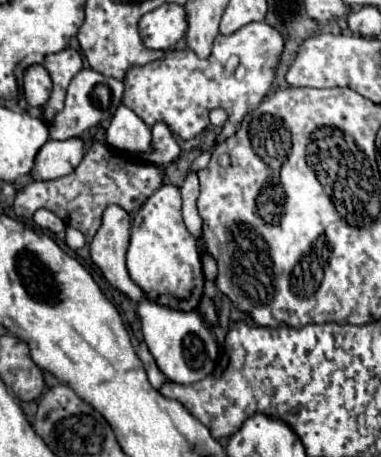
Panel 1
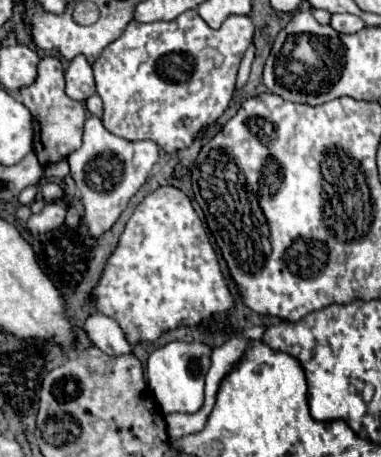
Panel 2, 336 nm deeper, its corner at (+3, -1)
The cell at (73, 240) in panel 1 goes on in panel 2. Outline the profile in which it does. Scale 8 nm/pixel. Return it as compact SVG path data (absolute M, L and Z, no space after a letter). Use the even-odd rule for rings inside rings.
M48 203L38 215L32 215L26 225L32 233L44 233L60 227L66 217L66 207L62 203Z

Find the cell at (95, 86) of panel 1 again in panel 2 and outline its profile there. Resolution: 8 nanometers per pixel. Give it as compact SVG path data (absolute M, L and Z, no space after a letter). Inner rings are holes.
M76 55L66 69L66 93L76 101L86 101L90 95L96 93L92 67L84 55Z

